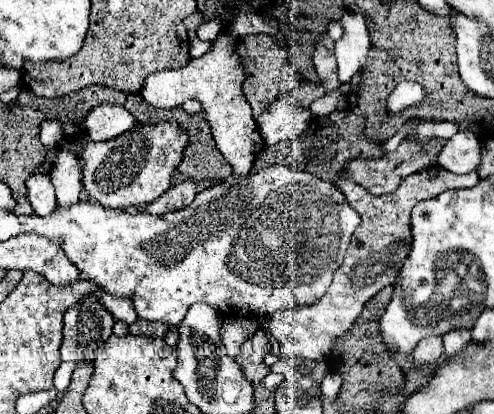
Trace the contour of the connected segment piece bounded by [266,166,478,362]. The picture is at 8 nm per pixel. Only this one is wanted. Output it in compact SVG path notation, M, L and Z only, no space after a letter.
M440 166L426 168L422 172L410 174L402 180L402 184L392 192L384 196L374 196L366 188L362 188L358 182L348 178L348 174L342 170L334 178L334 184L344 192L348 204L360 214L362 222L352 234L352 242L348 246L348 252L344 256L342 266L334 272L334 280L328 288L328 292L322 296L320 302L314 302L310 306L300 308L282 308L268 316L266 328L272 332L272 336L278 340L282 354L286 356L302 356L316 362L324 362L330 354L332 344L344 336L360 316L364 304L380 292L384 286L394 284L398 270L402 268L402 262L406 260L410 252L410 212L412 208L426 198L434 198L440 192L454 190L454 188L472 188L478 182L476 172L468 174L452 174Z

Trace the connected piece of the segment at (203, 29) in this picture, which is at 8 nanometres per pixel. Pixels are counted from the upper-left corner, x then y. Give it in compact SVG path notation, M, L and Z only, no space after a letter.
M212 18L212 20L206 20L200 24L198 28L198 38L200 40L206 40L206 42L212 42L216 40L216 36L222 34L222 20L220 18Z

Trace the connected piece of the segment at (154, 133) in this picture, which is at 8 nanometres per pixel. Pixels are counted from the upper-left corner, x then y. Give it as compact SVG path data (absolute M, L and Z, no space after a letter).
M156 120L156 124L136 124L132 132L124 132L118 138L104 140L104 142L88 142L80 154L80 168L82 168L82 184L88 188L88 196L96 198L102 206L120 210L138 204L150 204L158 196L162 196L172 186L172 176L178 164L184 158L184 150L188 146L188 134L176 122Z

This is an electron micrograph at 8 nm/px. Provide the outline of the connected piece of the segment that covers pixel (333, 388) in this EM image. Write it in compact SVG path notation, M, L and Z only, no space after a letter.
M328 370L322 384L320 384L320 392L322 396L326 398L336 398L338 396L338 390L340 390L340 384L342 384L342 378L338 376L338 372L332 372Z

